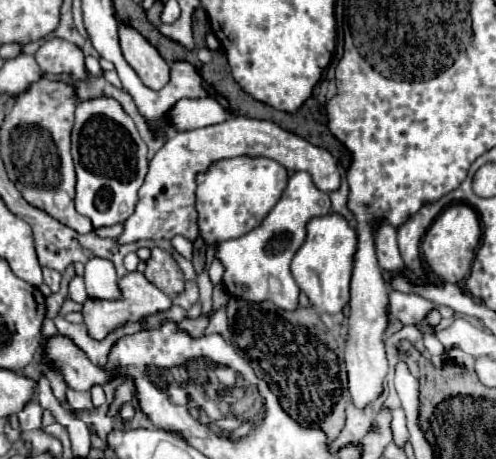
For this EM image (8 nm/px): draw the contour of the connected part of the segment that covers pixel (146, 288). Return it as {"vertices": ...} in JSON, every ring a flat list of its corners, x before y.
{"vertices":[[131,272,125,278,119,280,119,286,123,290,123,300,119,302,99,302,87,298,83,304,83,318,89,328,89,334,93,338,105,338,109,332,113,332,119,326,125,326,129,322,141,322,149,316,155,316,159,312,167,312,171,308,171,298,165,296,155,284,151,284,141,272]]}

